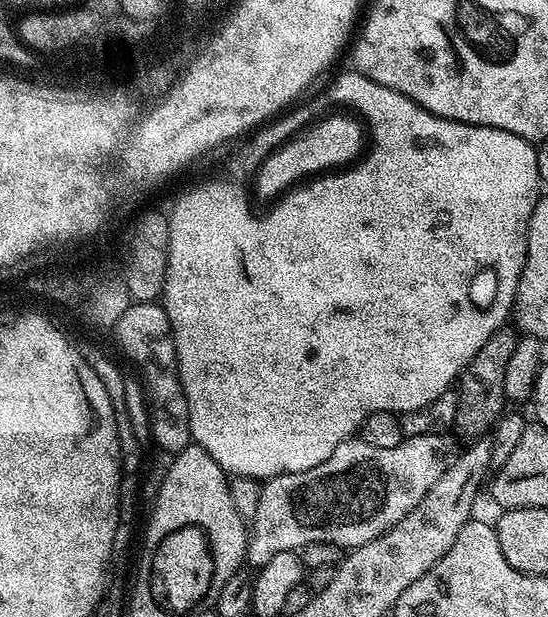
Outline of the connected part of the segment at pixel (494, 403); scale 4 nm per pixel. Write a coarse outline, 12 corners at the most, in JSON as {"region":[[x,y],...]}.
{"region":[[516,326],[498,327],[459,376],[455,427],[488,436],[506,410]]}

